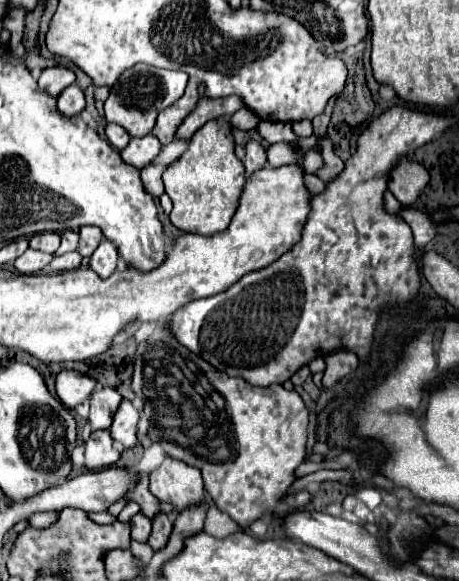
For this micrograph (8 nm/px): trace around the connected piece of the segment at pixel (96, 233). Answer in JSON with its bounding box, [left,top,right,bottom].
[78,226,104,256]

